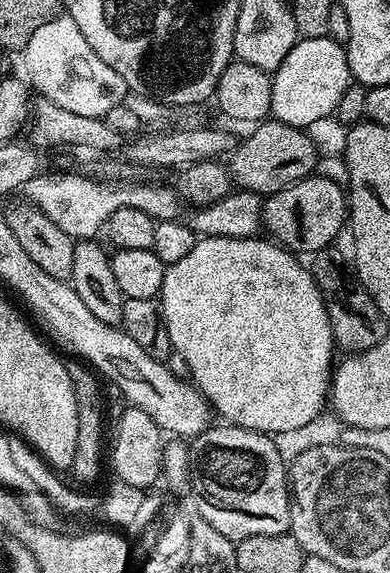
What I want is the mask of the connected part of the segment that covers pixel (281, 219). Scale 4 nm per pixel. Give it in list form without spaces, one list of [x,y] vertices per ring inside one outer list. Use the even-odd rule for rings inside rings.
[[[312,174],[283,191],[266,197],[261,206],[261,224],[272,239],[296,254],[314,254],[328,247],[344,229],[348,211],[344,187],[327,177]]]

